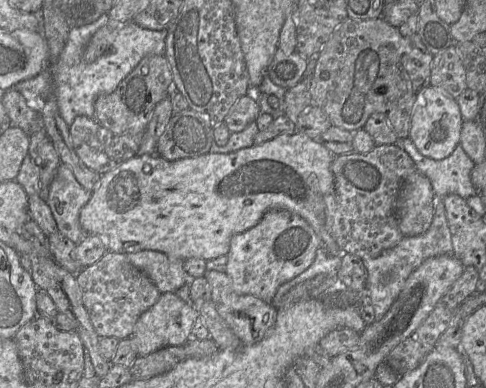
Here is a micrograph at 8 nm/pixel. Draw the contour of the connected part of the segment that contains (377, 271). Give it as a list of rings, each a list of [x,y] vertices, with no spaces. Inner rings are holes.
[[[435,195],[434,218],[425,233],[415,237],[404,237],[396,246],[384,250],[379,256],[363,259],[367,271],[365,297],[368,297],[374,308],[375,321],[383,318],[403,289],[406,279],[426,259],[454,255],[451,233],[442,200],[441,196]]]

